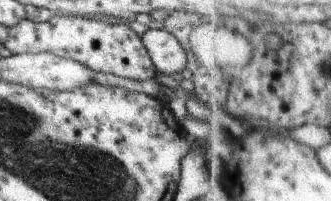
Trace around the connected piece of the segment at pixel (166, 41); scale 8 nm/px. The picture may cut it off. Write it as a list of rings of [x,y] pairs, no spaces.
[[[147,29],[141,34],[141,43],[153,64],[155,83],[166,86],[161,78],[171,77],[173,73],[177,72],[194,73],[187,65],[190,55],[185,53],[183,46],[164,29]]]

